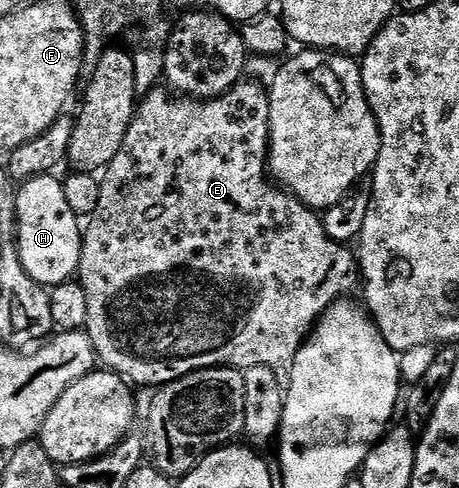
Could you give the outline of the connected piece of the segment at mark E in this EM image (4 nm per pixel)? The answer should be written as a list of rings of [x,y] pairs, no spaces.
[[[249,79],[243,80],[241,83],[228,90],[223,97],[212,97],[209,99],[195,99],[192,97],[184,97],[181,95],[171,95],[165,88],[155,87],[145,94],[137,102],[134,118],[128,127],[128,131],[124,135],[124,143],[120,147],[120,151],[116,155],[116,159],[112,159],[112,163],[106,166],[100,177],[100,203],[96,207],[96,211],[89,218],[88,224],[84,229],[82,238],[82,254],[80,255],[80,263],[78,264],[77,280],[84,287],[84,295],[88,295],[88,319],[84,326],[84,332],[90,338],[94,345],[94,352],[97,360],[102,361],[107,370],[120,374],[127,381],[138,385],[154,385],[153,387],[161,387],[170,381],[180,379],[189,373],[195,373],[201,369],[217,369],[219,367],[229,367],[232,369],[241,369],[243,371],[256,367],[257,365],[268,365],[271,367],[285,366],[287,363],[293,362],[294,357],[300,351],[300,347],[305,343],[307,337],[310,336],[315,325],[318,324],[319,317],[334,304],[335,301],[343,300],[357,286],[360,281],[360,270],[356,260],[356,253],[353,248],[347,247],[341,241],[334,241],[330,237],[330,229],[321,221],[319,214],[306,206],[299,197],[293,193],[286,192],[285,189],[279,187],[268,176],[268,154],[270,151],[270,94],[265,88],[262,89],[254,81]]]

